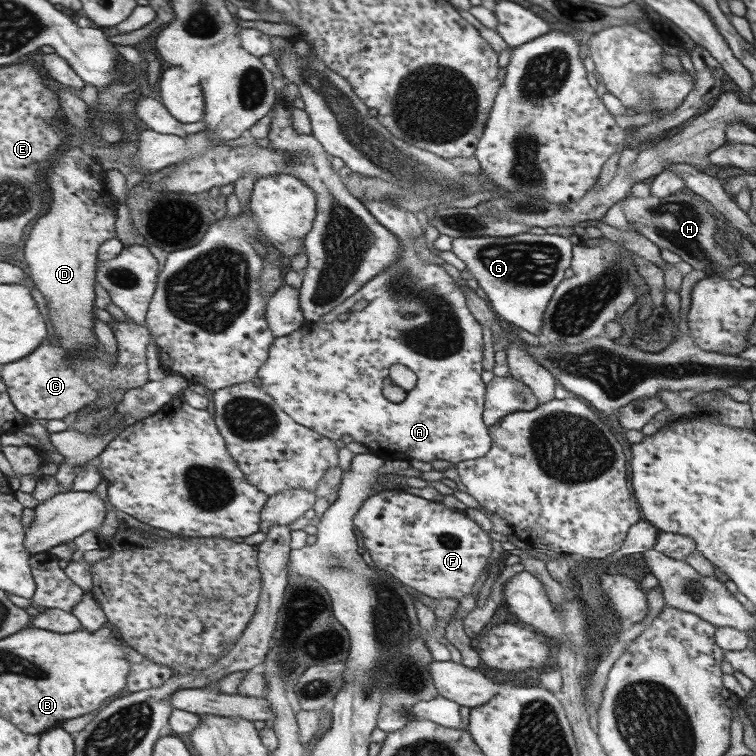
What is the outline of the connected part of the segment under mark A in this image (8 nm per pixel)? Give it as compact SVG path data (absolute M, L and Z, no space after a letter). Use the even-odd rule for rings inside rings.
M366 199L364 202L380 223L394 231L399 241L404 243L404 250L400 251L395 263L384 269L380 278L368 282L356 298L347 298L319 322L310 322L306 329L277 338L271 349L271 360L259 374L262 386L299 423L337 441L346 434L352 436L354 441L361 442L382 458L417 458L422 462L448 460L454 465L482 458L490 452L492 438L489 426L483 421L486 384L480 378L484 358L481 324L470 314L466 298L454 284L454 278L448 272L436 272L436 268L442 270L442 265L418 264L420 258L412 238L422 238L425 228L420 225L416 213L391 202L367 202ZM360 300L367 300L368 306L362 311L352 311L352 306ZM314 332L318 334L316 344L312 344L312 350L304 350L308 334L312 340ZM392 364L404 364L418 376L418 386L406 394L404 402L398 404L388 402L382 396L382 382Z

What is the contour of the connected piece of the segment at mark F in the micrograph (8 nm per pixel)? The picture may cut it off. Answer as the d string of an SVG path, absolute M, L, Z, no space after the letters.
M381 491L368 498L356 514L355 525L364 537L365 552L370 554L377 568L430 598L460 600L466 594L472 594L470 590L474 582L478 582L478 574L484 574L484 568L492 556L492 540L474 520L462 512L450 510L442 502L431 502L402 491Z

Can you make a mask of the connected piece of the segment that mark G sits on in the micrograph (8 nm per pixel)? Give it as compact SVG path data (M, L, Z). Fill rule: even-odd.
M530 232L511 237L454 238L452 252L466 264L480 288L486 292L487 302L502 322L515 324L539 335L546 317L544 310L564 281L564 272L570 268L572 242L568 237L538 236Z

